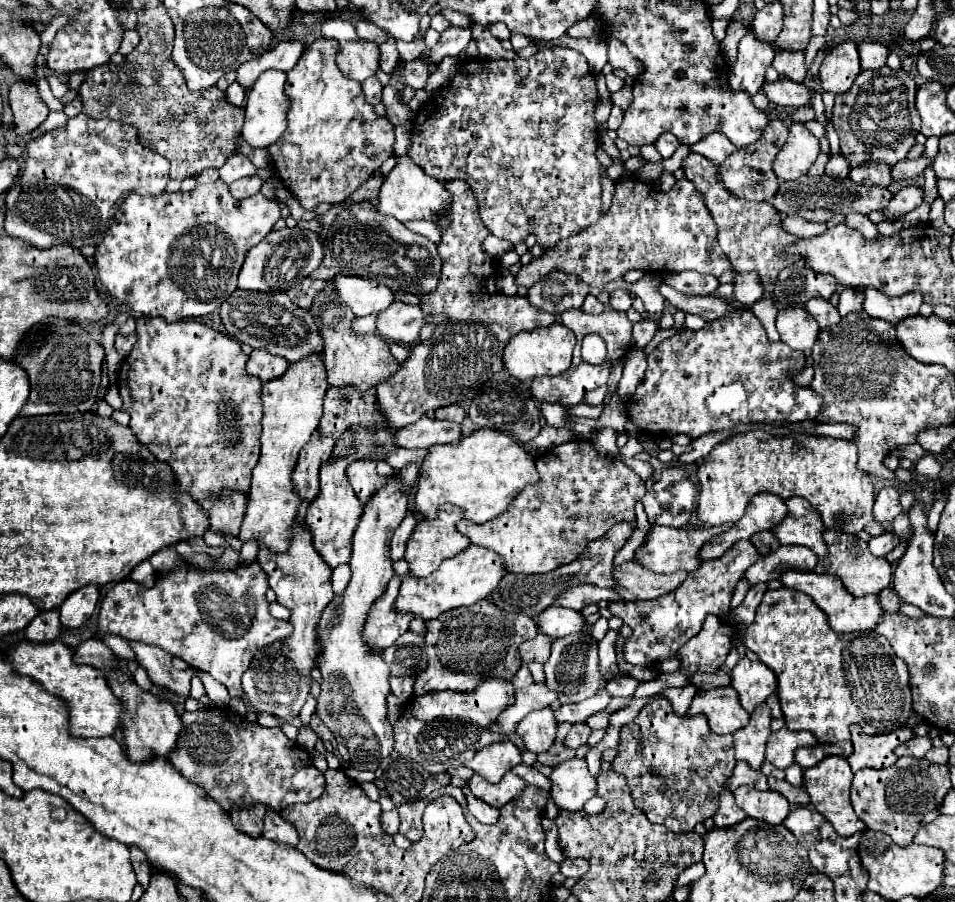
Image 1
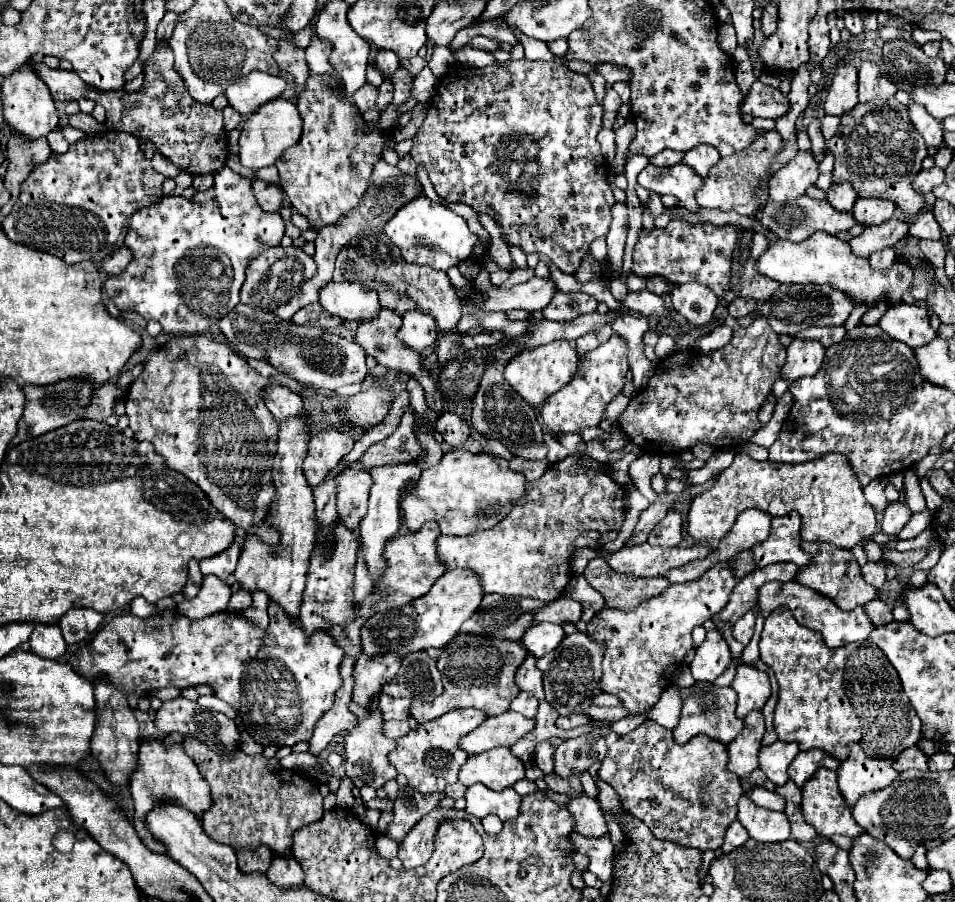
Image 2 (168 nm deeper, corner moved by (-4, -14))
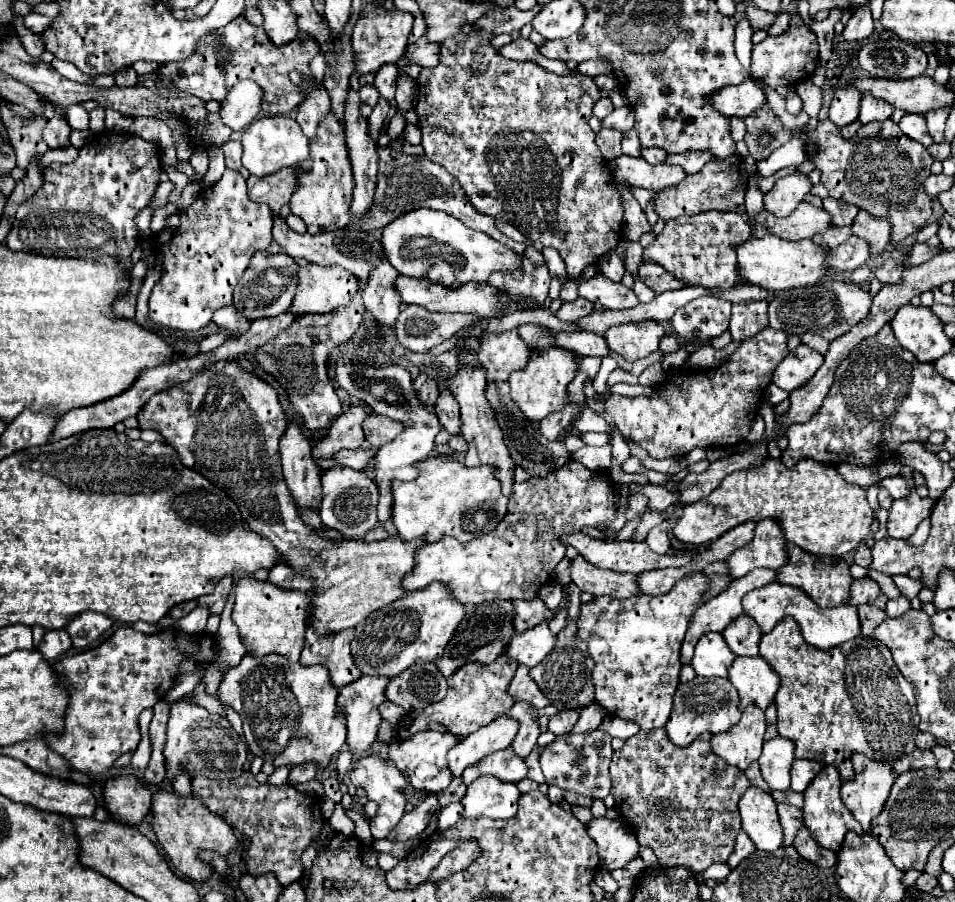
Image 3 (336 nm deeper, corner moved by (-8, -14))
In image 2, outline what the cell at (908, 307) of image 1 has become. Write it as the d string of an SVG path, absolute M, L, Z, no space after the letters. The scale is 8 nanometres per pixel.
M915 304L891 306L889 312L885 312L883 318L877 322L877 326L909 348L923 346L937 336L929 326L929 312L923 306Z

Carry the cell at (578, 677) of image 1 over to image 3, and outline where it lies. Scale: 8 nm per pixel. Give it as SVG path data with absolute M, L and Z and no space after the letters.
M569 620L567 626L559 632L557 642L553 650L535 666L529 670L529 676L535 680L539 690L551 700L551 704L559 710L563 708L583 708L593 702L593 690L595 686L591 684L591 656L587 652L587 644L575 636L575 622Z

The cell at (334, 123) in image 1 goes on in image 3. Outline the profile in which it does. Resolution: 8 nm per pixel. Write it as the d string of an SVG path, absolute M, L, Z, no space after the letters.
M329 112L317 128L317 138L311 140L309 158L299 164L299 188L291 198L291 212L305 222L309 234L341 230L349 224L347 212L351 206L353 186L351 162L345 148L345 130L341 128L341 122L335 120L333 112Z

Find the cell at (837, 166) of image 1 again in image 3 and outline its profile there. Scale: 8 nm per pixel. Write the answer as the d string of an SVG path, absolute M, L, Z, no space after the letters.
M831 198L823 200L823 210L827 210L827 214L831 216L831 228L851 226L857 216L857 208L853 204L831 200Z

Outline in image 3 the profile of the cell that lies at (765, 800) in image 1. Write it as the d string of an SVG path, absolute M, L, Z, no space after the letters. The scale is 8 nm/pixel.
M749 786L739 800L739 814L745 834L753 840L757 850L773 852L783 842L783 830L777 816L777 804L769 792Z

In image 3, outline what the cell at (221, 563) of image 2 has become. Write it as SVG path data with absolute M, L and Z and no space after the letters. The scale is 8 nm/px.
M227 576L227 578L223 578L223 580L217 584L217 588L215 588L215 592L213 592L211 596L199 598L199 600L197 600L197 606L209 608L209 614L221 614L225 602L227 602L227 598L229 598L231 588L233 588L233 578Z

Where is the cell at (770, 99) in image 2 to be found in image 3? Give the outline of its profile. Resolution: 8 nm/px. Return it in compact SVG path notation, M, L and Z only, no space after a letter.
M747 80L745 84L737 86L725 86L721 90L715 90L707 98L709 106L715 108L715 112L723 116L749 116L759 108L759 104L765 104L765 94L759 84L753 80Z

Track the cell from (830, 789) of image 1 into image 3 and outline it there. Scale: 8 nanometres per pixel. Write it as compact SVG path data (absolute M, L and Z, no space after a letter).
M825 766L819 776L815 776L815 780L807 786L805 794L805 806L803 806L803 814L805 814L805 824L809 834L817 840L819 846L829 848L833 852L839 850L839 844L843 844L843 836L853 830L857 834L863 834L863 828L857 824L857 820L851 816L851 812L845 808L845 804L841 802L839 796L839 788L841 788L841 776L837 772L835 766Z

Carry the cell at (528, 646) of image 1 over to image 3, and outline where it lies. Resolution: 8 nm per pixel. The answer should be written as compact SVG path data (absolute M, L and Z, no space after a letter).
M517 668L517 672L515 672L515 676L513 676L507 692L513 696L515 702L525 700L525 702L529 702L535 708L549 706L549 700L539 692L537 684L531 680L529 668Z

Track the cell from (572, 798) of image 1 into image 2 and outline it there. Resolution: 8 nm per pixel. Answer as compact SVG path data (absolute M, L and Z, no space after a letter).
M581 792L567 800L567 810L575 818L575 824L573 824L575 832L589 836L589 838L597 838L607 832L605 818L601 814L597 798L591 798L585 792Z

